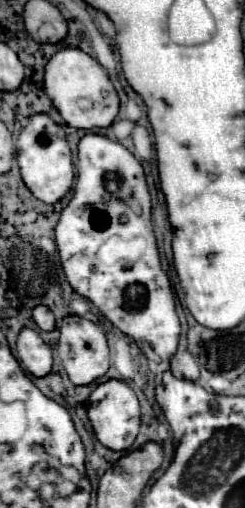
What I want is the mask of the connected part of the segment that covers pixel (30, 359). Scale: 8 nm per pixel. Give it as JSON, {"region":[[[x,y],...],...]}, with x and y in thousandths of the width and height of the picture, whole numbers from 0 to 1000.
{"region":[[[94,646],[69,665],[69,697],[94,724],[143,744],[176,744],[208,736],[208,685],[159,665],[159,657],[127,646]]]}

